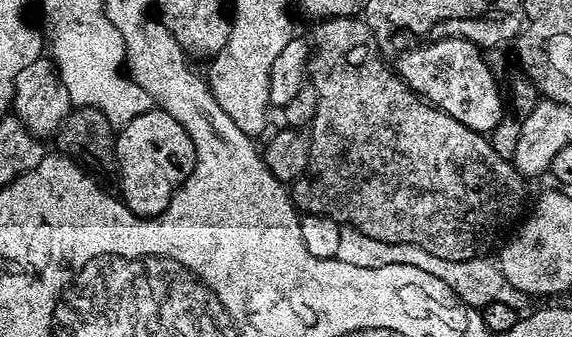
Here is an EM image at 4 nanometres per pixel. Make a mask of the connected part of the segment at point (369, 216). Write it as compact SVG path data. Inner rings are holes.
M364 17L327 18L316 23L311 37L311 50L307 78L317 93L317 107L311 123L309 134L309 163L307 168L291 186L291 197L294 207L301 214L318 214L331 216L343 228L352 228L363 232L363 236L371 236L371 240L383 240L387 244L407 244L423 248L423 252L431 252L431 256L439 256L439 260L455 260L466 262L472 258L480 258L485 249L497 238L497 233L508 222L518 221L517 213L521 210L521 201L525 198L526 179L514 168L512 161L505 158L488 142L486 135L479 130L472 130L455 120L450 114L418 100L408 85L392 69L389 70L380 62L377 41Z

